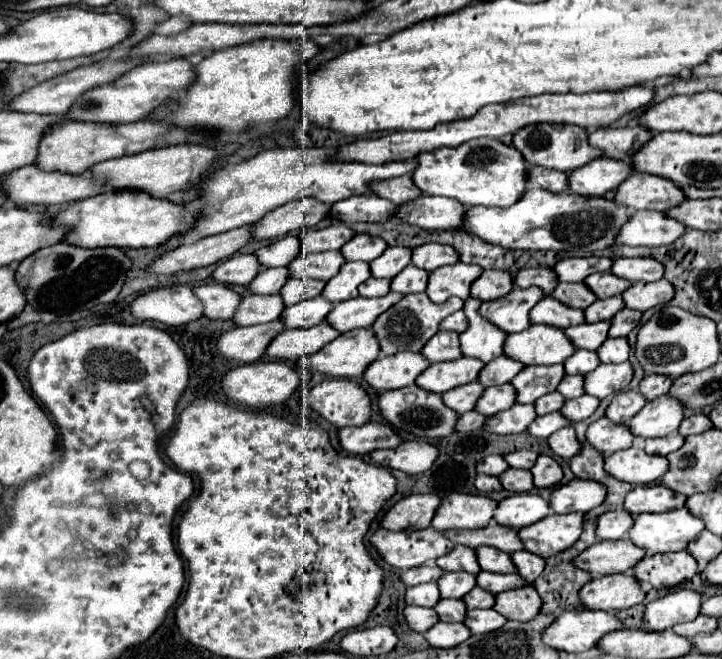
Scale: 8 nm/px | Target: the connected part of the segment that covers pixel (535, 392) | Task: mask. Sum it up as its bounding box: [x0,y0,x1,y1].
[511,364,565,404]

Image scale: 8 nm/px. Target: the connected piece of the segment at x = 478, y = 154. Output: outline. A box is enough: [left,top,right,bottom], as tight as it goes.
[413,138,529,206]

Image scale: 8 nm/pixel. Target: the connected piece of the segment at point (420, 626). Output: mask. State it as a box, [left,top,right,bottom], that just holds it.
[405,606,437,634]

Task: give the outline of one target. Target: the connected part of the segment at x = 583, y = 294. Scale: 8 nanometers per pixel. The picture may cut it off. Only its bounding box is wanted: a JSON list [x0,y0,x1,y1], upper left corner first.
[553,282,597,310]

